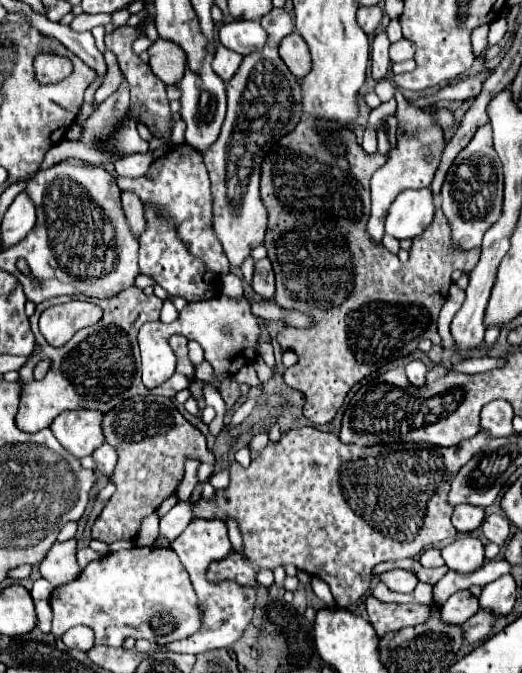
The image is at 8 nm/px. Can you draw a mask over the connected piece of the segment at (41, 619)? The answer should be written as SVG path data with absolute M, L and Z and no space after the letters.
M36 600L36 614L38 614L38 628L42 632L50 632L50 626L52 626L52 610L50 610L50 604L48 600Z

